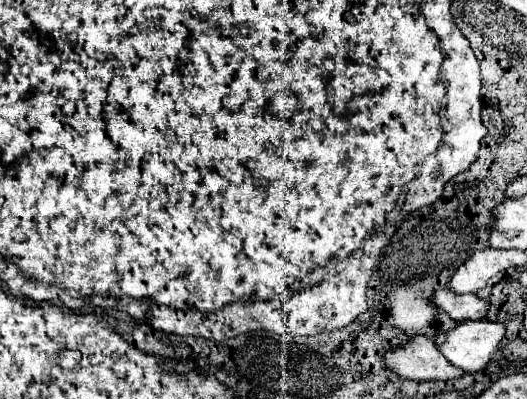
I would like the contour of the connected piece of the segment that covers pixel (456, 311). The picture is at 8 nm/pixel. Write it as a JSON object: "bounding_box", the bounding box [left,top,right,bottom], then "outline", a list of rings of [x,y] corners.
{"bounding_box":[432,290,490,322],"outline":[[[438,290],[432,300],[440,310],[448,312],[454,322],[484,320],[490,308],[490,302],[478,298],[476,294],[456,294],[452,290]]]}

